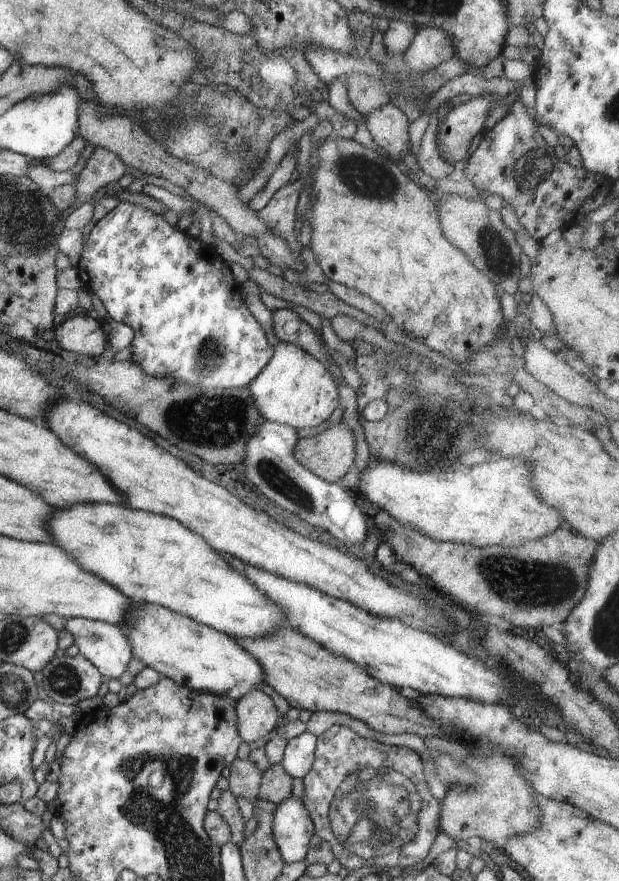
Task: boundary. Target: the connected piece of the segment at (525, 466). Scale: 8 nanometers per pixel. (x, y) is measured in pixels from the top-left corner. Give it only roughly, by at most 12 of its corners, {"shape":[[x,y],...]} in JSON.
{"shape":[[371,457],[355,488],[438,542],[520,546],[564,526],[532,464],[442,472]]}

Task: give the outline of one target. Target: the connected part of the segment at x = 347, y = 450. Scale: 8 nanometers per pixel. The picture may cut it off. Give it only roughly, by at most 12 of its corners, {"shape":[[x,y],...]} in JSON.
{"shape":[[346,422],[299,438],[294,458],[337,483],[354,468]]}

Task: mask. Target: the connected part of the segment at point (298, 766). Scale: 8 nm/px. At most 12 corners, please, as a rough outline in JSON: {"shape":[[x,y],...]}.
{"shape":[[317,736],[287,740],[282,766],[304,778],[315,760]]}

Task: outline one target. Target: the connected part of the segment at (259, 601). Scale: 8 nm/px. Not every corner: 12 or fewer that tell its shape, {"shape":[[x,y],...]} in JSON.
{"shape":[[80,502],[52,544],[137,603],[224,634],[288,627],[181,522]]}

